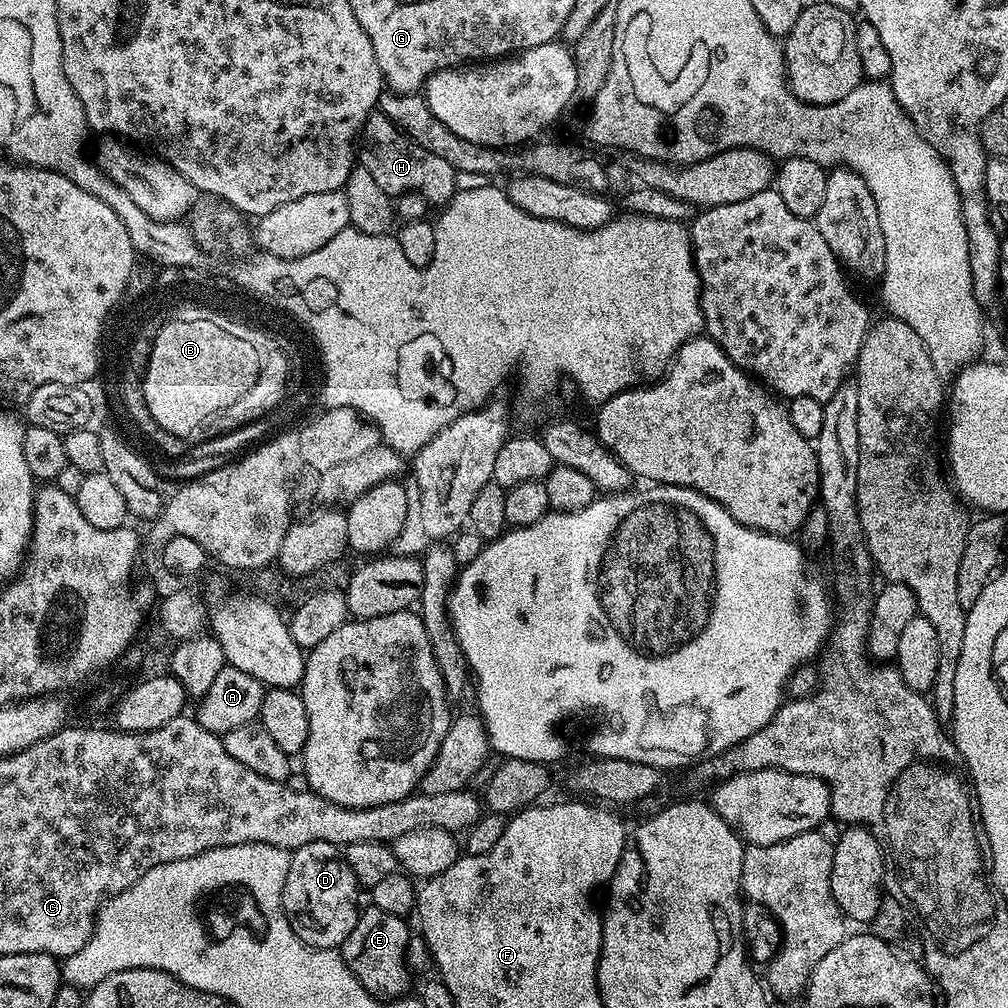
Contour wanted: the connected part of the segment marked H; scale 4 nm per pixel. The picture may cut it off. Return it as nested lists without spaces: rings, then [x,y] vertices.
[[[379,110],[372,111],[364,123],[358,140],[358,164],[370,170],[379,188],[386,190],[386,194],[393,198],[401,196],[403,192],[417,192],[428,200],[429,205],[443,206],[458,190],[458,173],[450,163],[423,149]]]

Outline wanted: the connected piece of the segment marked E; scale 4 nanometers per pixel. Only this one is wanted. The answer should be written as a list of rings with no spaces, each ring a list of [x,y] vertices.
[[[368,906],[361,911],[354,930],[350,930],[350,934],[344,939],[342,955],[346,966],[370,995],[381,998],[404,998],[409,995],[408,923],[403,916],[386,914],[386,910]]]

